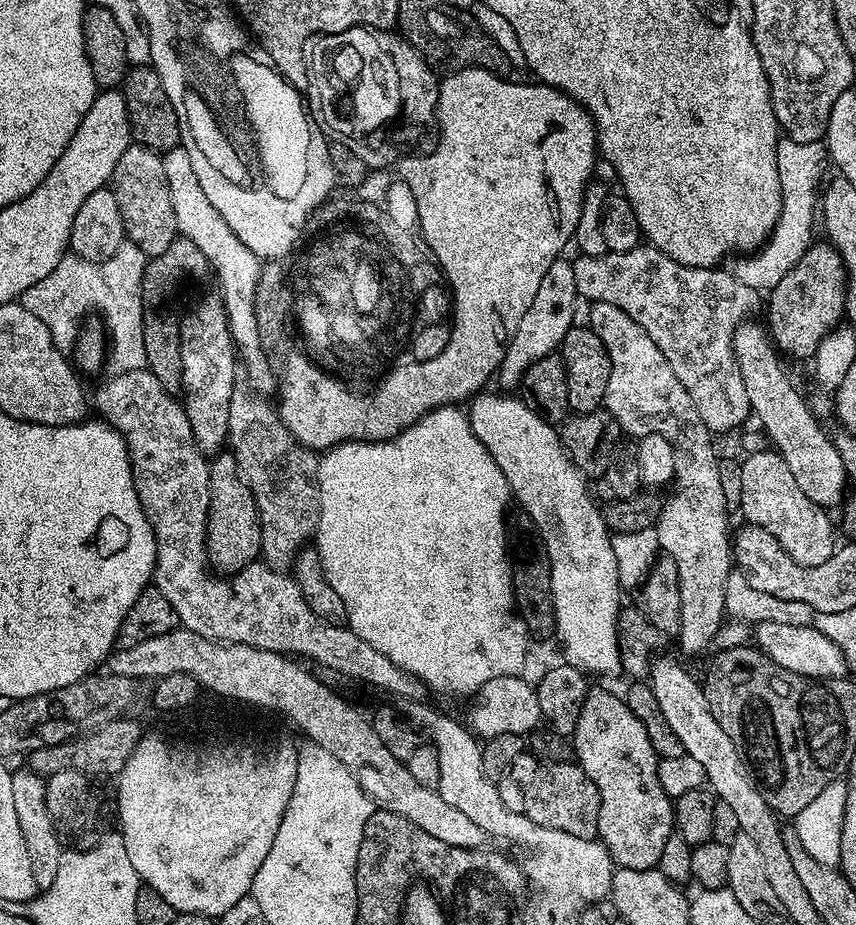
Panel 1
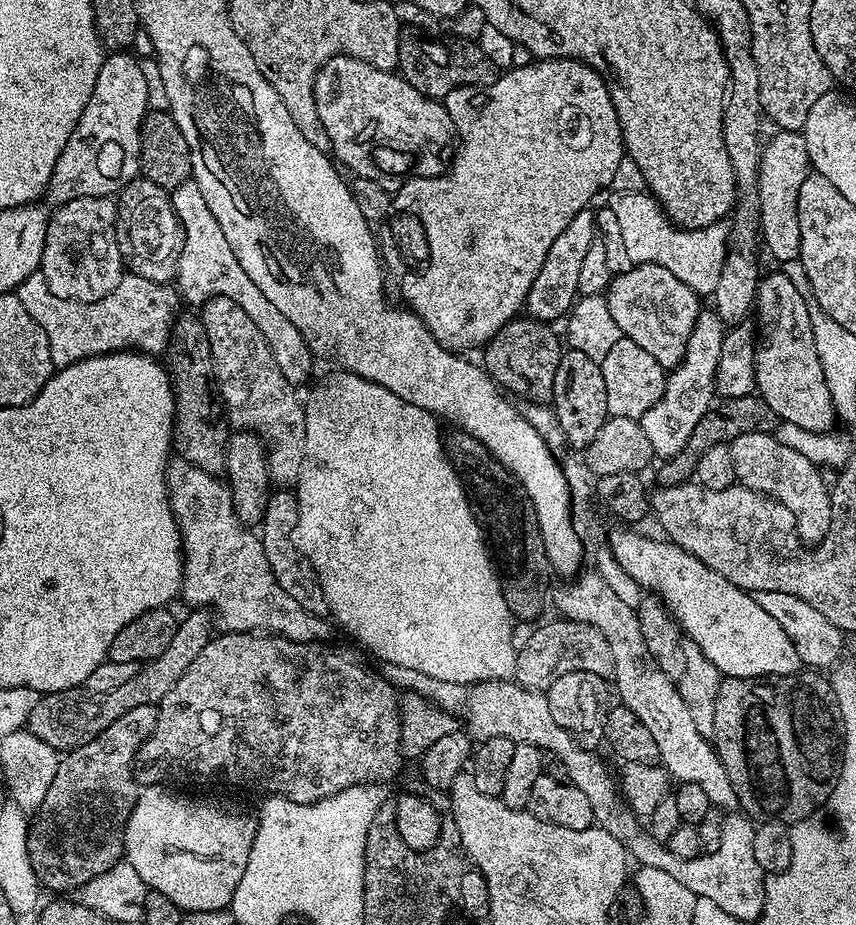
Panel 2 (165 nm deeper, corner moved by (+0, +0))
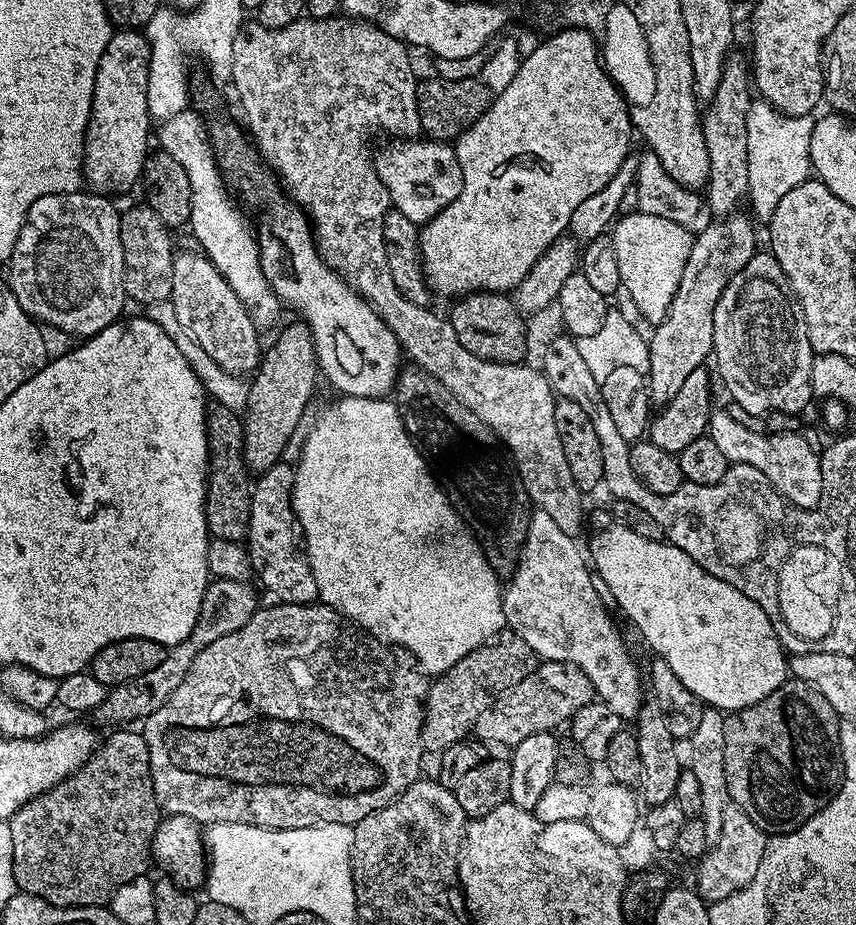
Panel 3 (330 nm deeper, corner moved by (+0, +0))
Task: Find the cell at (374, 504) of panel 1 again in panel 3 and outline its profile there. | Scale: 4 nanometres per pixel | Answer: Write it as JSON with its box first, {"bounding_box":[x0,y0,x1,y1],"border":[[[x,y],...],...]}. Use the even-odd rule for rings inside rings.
{"bounding_box":[292,396,505,674],"border":[[[340,396],[337,404],[332,404],[320,417],[316,420],[316,425],[308,432],[308,437],[304,440],[304,445],[300,448],[300,461],[295,461],[296,477],[294,478],[294,490],[292,491],[292,508],[296,512],[298,522],[304,531],[304,550],[308,554],[310,562],[310,570],[314,574],[314,582],[318,582],[318,600],[319,603],[330,606],[338,614],[342,614],[352,624],[358,625],[362,630],[366,630],[374,638],[378,638],[387,644],[397,644],[406,650],[410,650],[410,654],[416,656],[416,662],[421,669],[428,674],[439,674],[450,670],[450,666],[454,666],[454,662],[458,662],[462,658],[466,658],[466,654],[470,654],[478,646],[488,643],[492,637],[497,636],[499,632],[505,631],[504,622],[504,598],[502,595],[502,584],[498,579],[498,574],[488,564],[488,560],[484,557],[484,551],[480,548],[480,543],[476,541],[475,536],[468,529],[464,519],[456,513],[456,507],[448,500],[448,496],[444,489],[440,486],[440,481],[436,479],[433,469],[430,467],[429,461],[425,460],[420,449],[416,447],[416,441],[408,435],[408,431],[404,428],[404,418],[395,406],[395,403],[388,398],[358,398],[357,396]]]}

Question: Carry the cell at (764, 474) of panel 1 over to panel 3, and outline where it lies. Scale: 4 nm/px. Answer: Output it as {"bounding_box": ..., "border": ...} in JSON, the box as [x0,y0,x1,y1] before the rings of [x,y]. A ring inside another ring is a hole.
{"bounding_box":[706,410,822,508],"border":[[[726,410],[712,412],[708,417],[706,435],[726,454],[729,464],[754,466],[762,470],[768,481],[789,504],[799,508],[814,508],[822,498],[822,466],[817,449],[812,449],[802,437],[790,432],[755,432],[746,430],[742,422],[730,418]]]}

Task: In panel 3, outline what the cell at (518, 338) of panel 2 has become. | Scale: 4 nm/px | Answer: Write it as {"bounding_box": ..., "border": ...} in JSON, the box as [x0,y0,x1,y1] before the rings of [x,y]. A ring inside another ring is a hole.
{"bounding_box":[450,292,526,364],"border":[[[470,292],[455,301],[450,322],[458,342],[483,360],[493,360],[499,364],[515,364],[523,361],[526,349],[526,320],[517,310],[513,301],[502,292]]]}

